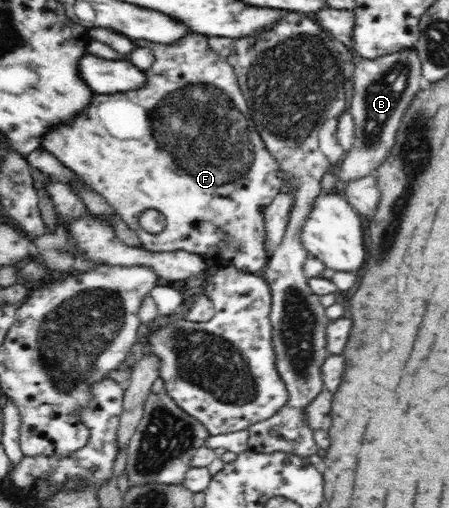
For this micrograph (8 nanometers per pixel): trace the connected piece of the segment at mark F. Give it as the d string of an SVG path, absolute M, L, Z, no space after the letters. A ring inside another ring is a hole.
M189 33L180 38L180 41L163 45L161 43L148 43L147 46L155 55L155 62L149 70L145 71L146 81L141 89L133 89L115 94L94 94L93 102L79 112L73 120L59 124L51 128L41 139L40 147L47 150L61 161L61 164L69 167L74 173L77 173L85 183L95 192L101 194L103 198L111 205L116 214L134 230L141 240L141 248L153 253L165 253L173 251L185 251L193 254L201 254L210 261L217 262L219 266L235 267L244 273L260 274L268 261L264 242L265 242L265 217L266 209L275 196L280 191L283 173L277 165L277 159L269 153L267 145L259 136L255 123L249 114L249 108L245 104L243 91L238 85L238 80L234 69L224 60L221 59L209 47L207 35L199 33ZM148 208L154 208L165 216L166 226L157 234L149 234L139 225L139 217Z

